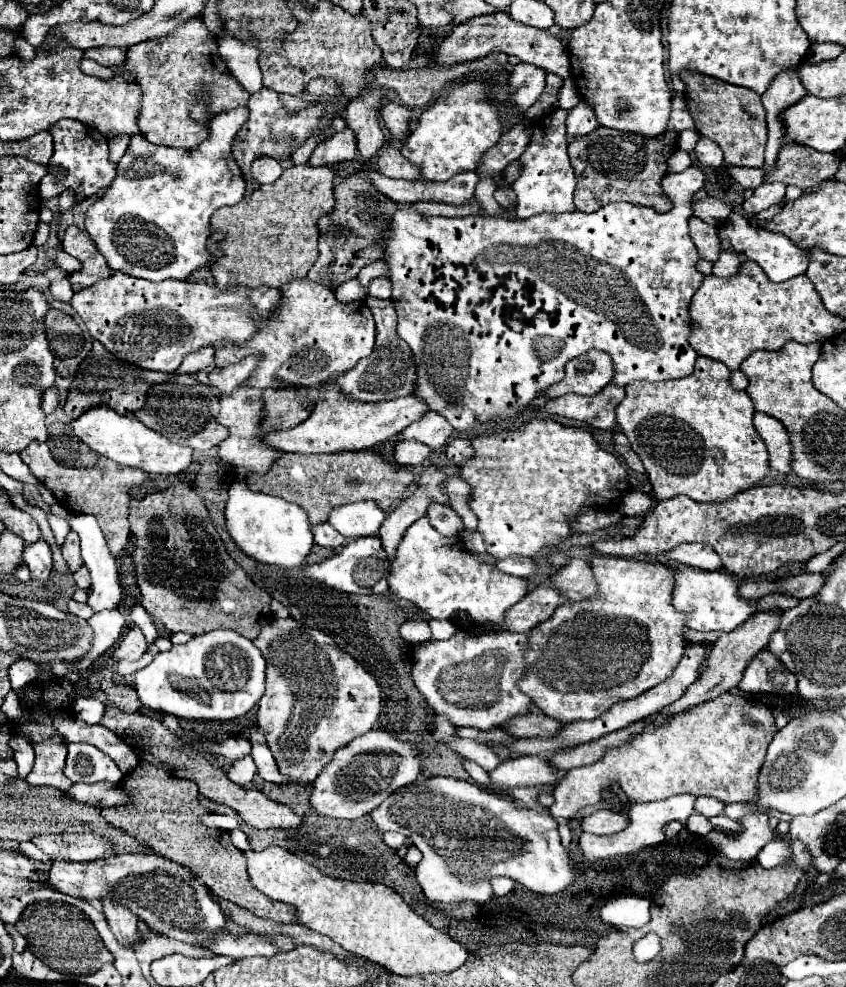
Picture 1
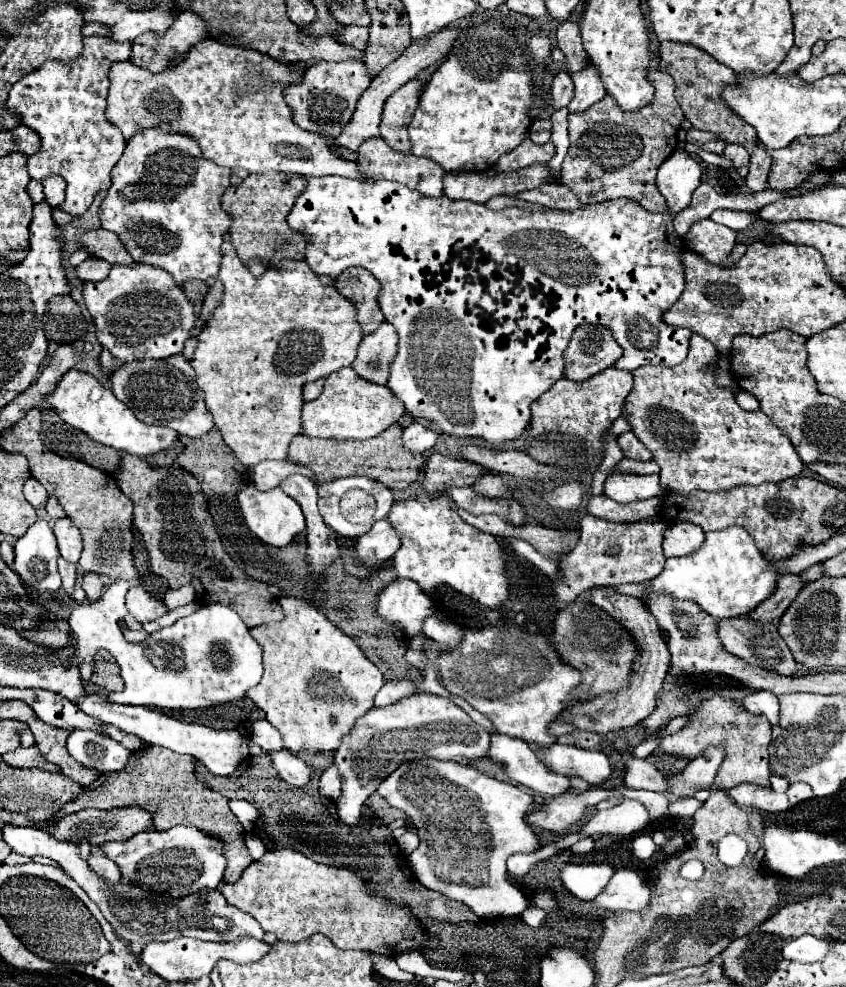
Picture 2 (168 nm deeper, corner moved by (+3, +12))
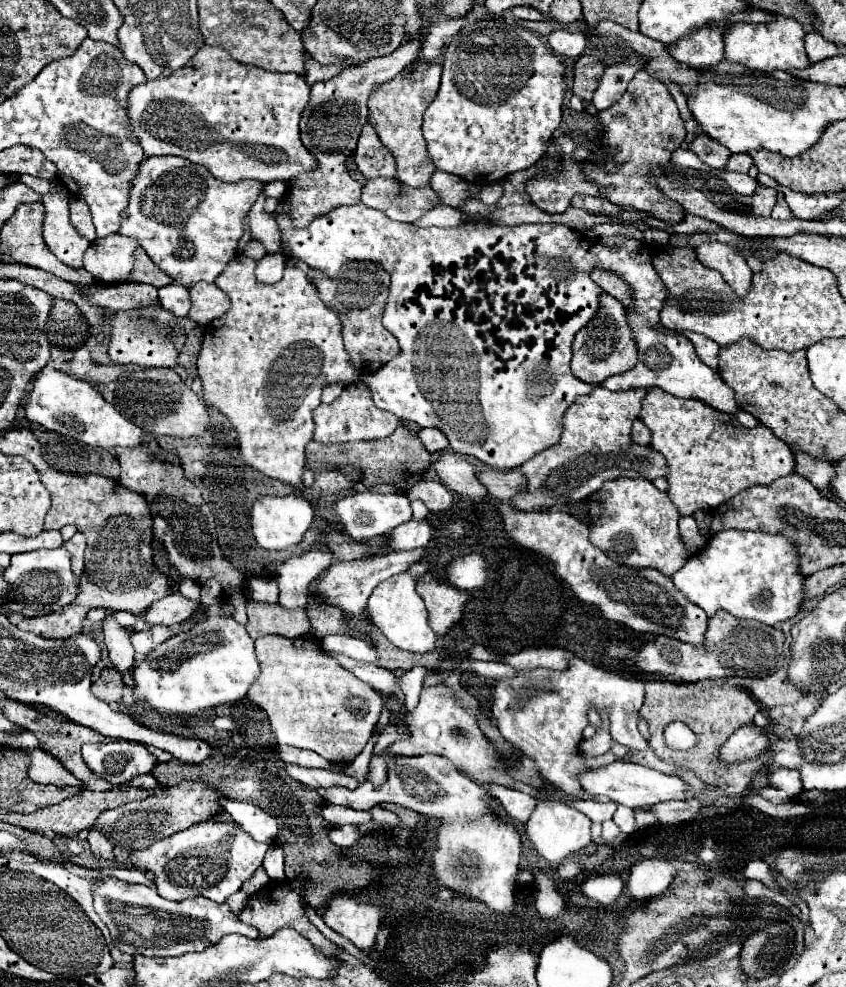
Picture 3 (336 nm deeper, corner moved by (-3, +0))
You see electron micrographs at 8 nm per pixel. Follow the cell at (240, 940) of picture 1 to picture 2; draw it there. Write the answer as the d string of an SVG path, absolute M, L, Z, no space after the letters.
M3 825L1 835L15 853L21 853L27 857L43 855L43 857L55 859L67 871L67 875L89 895L89 899L97 903L103 917L111 923L115 935L129 943L147 945L151 941L173 941L177 937L193 937L201 941L235 941L241 935L251 935L255 939L263 939L265 935L261 925L251 915L229 905L217 889L207 893L205 899L195 897L195 895L171 899L171 897L163 897L163 895L145 891L131 883L123 883L123 881L109 883L107 879L99 877L85 859L81 859L79 845L57 841L45 829Z

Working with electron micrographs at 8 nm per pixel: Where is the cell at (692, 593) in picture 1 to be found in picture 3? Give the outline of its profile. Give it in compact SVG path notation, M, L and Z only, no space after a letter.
M725 531L711 537L703 551L689 557L689 561L671 577L675 587L709 617L717 611L729 611L737 619L757 619L765 625L775 625L795 617L803 603L803 575L797 571L797 551L791 541L781 535L767 535L755 531Z

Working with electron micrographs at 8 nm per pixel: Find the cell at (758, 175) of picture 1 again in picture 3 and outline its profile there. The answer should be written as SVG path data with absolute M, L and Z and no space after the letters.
M739 153L739 155L731 155L729 157L729 163L727 163L727 169L729 171L737 171L737 173L747 173L751 169L753 161L747 153Z

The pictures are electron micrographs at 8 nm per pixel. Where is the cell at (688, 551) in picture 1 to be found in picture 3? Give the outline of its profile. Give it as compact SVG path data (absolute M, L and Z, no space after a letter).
M693 517L679 519L679 533L681 533L681 541L689 553L697 553L707 545L707 539L701 535L697 521Z

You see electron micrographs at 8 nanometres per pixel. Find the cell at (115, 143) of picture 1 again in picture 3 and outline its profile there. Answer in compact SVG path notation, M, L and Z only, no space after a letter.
M203 45L197 55L191 59L191 65L183 67L183 69L177 69L175 73L167 75L167 77L157 77L157 79L151 79L151 81L145 81L141 85L135 85L131 91L129 91L129 97L127 97L127 119L129 119L129 127L133 131L133 135L137 137L141 149L145 155L177 155L177 157L185 157L193 163L199 163L203 165L213 177L217 177L219 181L227 181L227 183L237 183L241 179L257 179L261 183L271 183L271 181L289 181L289 179L295 179L297 175L301 173L309 173L309 171L315 171L319 167L317 159L307 151L307 147L301 143L299 139L299 117L309 101L309 85L305 81L303 75L297 75L297 73L271 73L271 71L263 71L259 67L253 67L253 65L245 65L245 63L239 63L235 61L225 49L221 47L209 47L209 45Z

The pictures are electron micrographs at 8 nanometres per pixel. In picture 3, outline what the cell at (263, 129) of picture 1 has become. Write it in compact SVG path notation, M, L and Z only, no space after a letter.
M261 191L259 199L255 201L255 205L249 211L251 237L261 241L269 253L277 253L277 251L281 251L281 233L277 229L275 217L267 215L263 211L263 203L265 203L265 191Z

